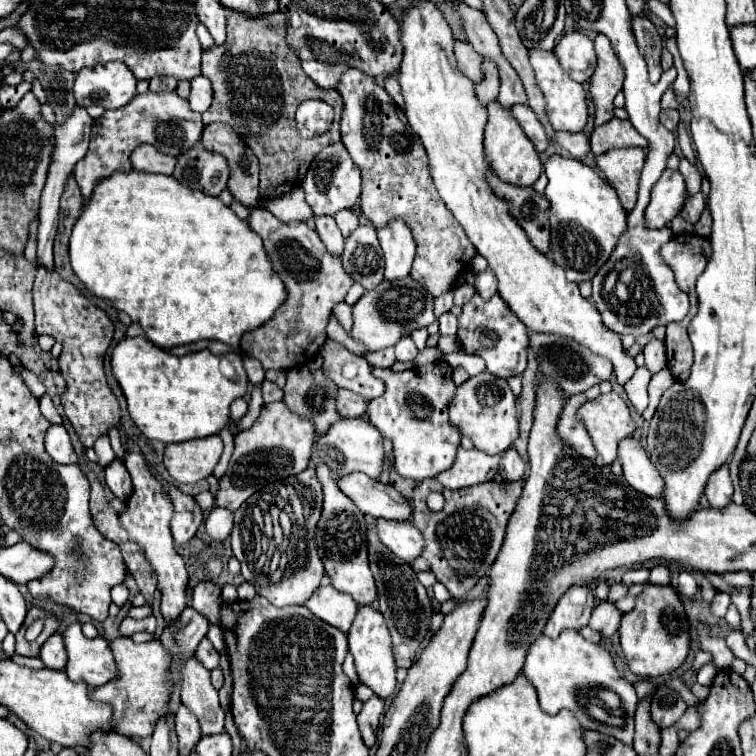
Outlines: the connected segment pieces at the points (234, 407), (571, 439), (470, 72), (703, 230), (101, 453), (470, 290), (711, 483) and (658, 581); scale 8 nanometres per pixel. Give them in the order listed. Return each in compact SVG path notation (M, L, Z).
M238 398L231 404L230 419L232 422L240 420L248 410L248 403L243 398Z
M577 394L577 396L571 396L565 404L565 410L559 418L559 436L565 438L579 454L583 454L585 458L597 458L597 450L591 442L591 436L587 434L587 428L583 426L583 422L579 422L577 418L577 408L583 406L583 402L587 402L587 396L585 394Z
M455 42L455 58L457 58L457 66L459 70L471 80L471 82L481 82L483 80L483 56L477 54L473 50L473 46L469 42Z
M705 208L703 211L700 220L694 225L694 234L697 234L701 237L709 237L712 227L712 217L709 212L709 209Z
M99 436L99 440L95 440L93 448L95 448L97 456L99 456L99 466L101 468L105 468L109 462L115 460L115 452L113 452L113 448L109 444L109 436Z
M463 284L463 286L459 286L457 290L453 290L453 294L455 294L455 304L457 304L457 306L463 306L465 302L469 302L469 300L473 298L475 286L473 286L473 284Z
M721 466L719 470L715 470L715 474L707 480L705 494L713 508L723 508L723 506L731 504L733 482L729 476L729 466Z
M665 564L658 565L650 571L649 579L652 584L658 586L670 585L670 572Z

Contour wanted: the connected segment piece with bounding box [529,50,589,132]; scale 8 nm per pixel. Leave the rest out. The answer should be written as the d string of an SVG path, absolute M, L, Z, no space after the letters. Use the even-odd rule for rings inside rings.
M529 50L529 58L531 58L531 66L535 70L537 82L539 82L541 90L545 92L545 98L547 98L547 116L549 116L551 126L559 132L581 132L589 120L587 92L583 90L583 86L579 82L571 80L565 70L561 70L559 60L555 58L553 52Z

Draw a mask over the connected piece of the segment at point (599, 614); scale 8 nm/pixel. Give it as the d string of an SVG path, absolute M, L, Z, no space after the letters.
M603 600L603 602L597 602L597 606L593 608L589 626L591 626L593 630L601 632L605 638L609 638L611 634L617 632L617 628L619 628L619 620L621 620L621 612L617 610L615 602Z

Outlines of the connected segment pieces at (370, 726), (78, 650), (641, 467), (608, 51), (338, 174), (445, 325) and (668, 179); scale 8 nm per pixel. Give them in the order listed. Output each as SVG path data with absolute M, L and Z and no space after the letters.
M371 696L367 702L363 702L361 712L357 714L357 722L359 722L359 730L361 736L365 740L365 744L371 748L377 740L379 734L379 724L381 724L381 714L383 714L383 700L377 696Z
M71 624L65 630L63 640L69 654L65 672L73 682L85 680L91 688L97 688L119 676L111 646L103 636L85 638L81 626Z
M635 438L619 442L619 460L623 464L625 480L645 496L663 498L663 478L649 460L649 454Z
M597 34L595 38L597 70L589 80L589 92L595 102L595 126L601 126L613 118L613 100L623 88L625 70L611 48L607 36Z
M341 142L323 148L315 156L315 160L311 162L311 168L307 170L307 176L303 180L303 190L305 190L305 200L311 206L315 216L323 216L323 214L335 216L339 210L353 208L359 202L361 172Z
M443 314L439 318L439 332L445 336L455 336L457 334L457 318L453 314Z
M665 168L659 182L653 186L651 202L645 210L647 226L649 228L667 226L681 212L685 200L687 200L687 190L681 172Z

